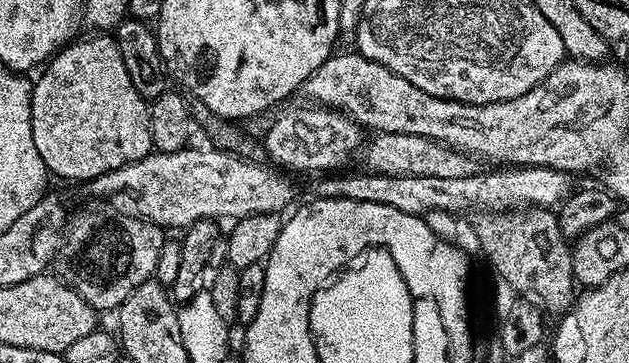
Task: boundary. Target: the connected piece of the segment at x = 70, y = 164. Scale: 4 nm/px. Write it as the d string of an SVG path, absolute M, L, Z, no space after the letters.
M106 32L93 36L95 38L86 38L83 42L71 41L45 63L43 74L33 83L30 101L32 140L47 171L53 177L55 174L58 178L83 184L89 184L124 164L147 158L154 150L147 99L136 92L128 77L128 68L124 68L124 56L120 56L117 41Z

